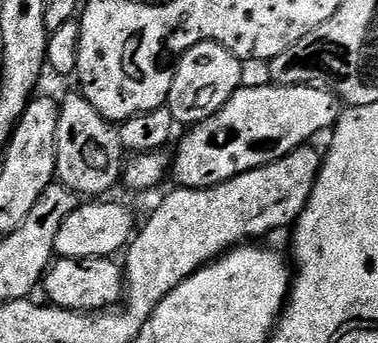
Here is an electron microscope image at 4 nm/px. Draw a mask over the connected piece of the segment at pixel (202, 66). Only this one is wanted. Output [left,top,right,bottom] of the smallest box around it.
[167,43,242,125]

